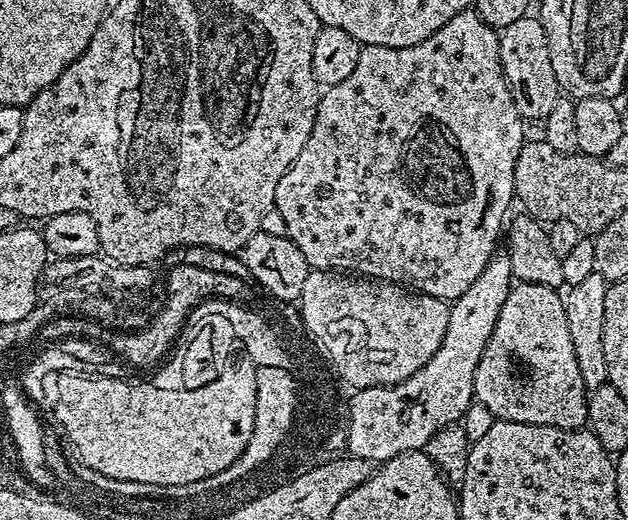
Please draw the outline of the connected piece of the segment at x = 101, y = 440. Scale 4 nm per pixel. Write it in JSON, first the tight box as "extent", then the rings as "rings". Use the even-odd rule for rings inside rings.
{"extent":[58,356,256,486],"rings":[[[247,356],[237,357],[231,366],[225,366],[203,384],[193,385],[193,390],[163,390],[159,384],[151,385],[127,386],[113,376],[100,384],[85,383],[84,378],[62,382],[58,426],[76,445],[81,463],[108,478],[166,486],[205,480],[230,468],[242,456],[246,444],[250,444],[256,415],[256,366]]]}

